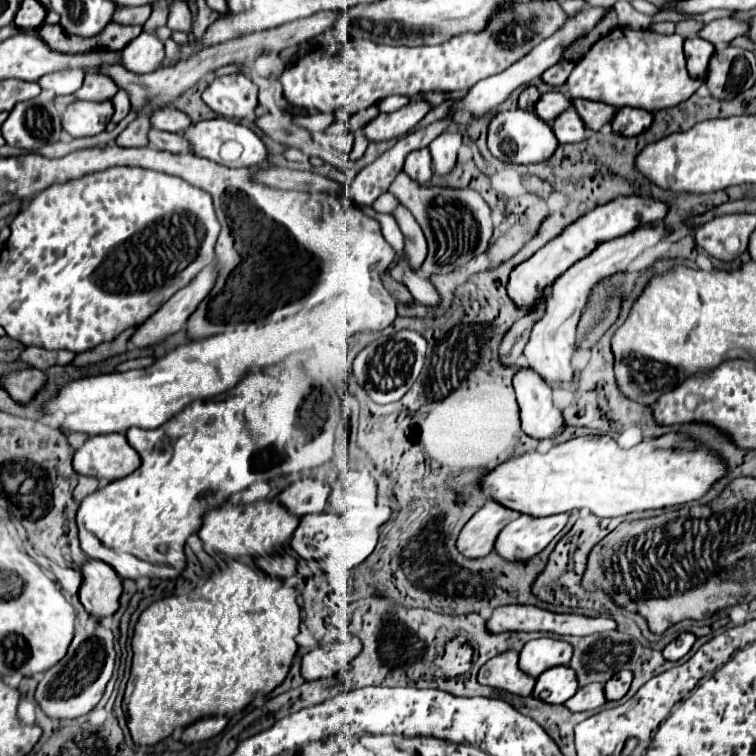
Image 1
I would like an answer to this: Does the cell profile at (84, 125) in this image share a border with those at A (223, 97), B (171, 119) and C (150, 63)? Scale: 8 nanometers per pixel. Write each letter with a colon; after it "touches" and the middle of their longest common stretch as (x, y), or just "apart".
A: apart
B: apart
C: apart

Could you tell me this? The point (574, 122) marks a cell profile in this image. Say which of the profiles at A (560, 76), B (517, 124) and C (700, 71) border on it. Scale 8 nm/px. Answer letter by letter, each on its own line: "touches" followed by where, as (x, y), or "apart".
A: apart
B: touches (555, 134)
C: apart

